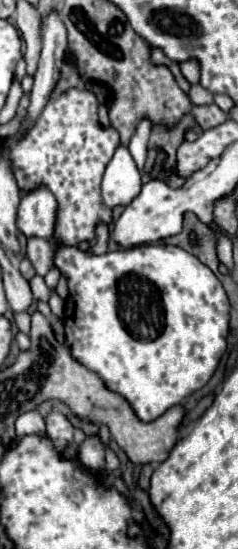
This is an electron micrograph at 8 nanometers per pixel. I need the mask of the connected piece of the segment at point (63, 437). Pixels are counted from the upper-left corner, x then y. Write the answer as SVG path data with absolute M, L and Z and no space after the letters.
M49 412L45 416L45 424L47 424L49 438L53 440L55 448L61 452L61 448L67 446L73 440L73 426L71 426L71 422L61 412Z

